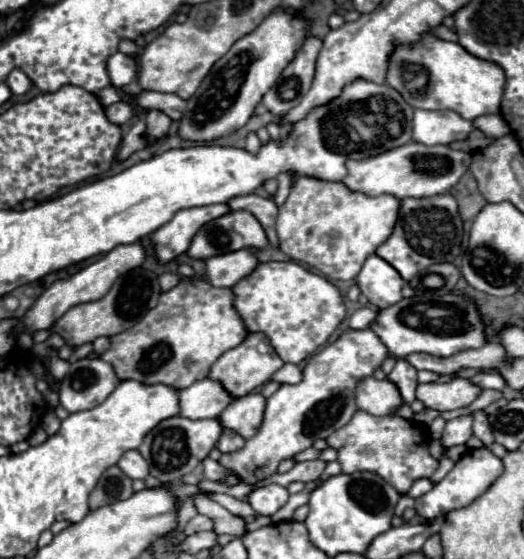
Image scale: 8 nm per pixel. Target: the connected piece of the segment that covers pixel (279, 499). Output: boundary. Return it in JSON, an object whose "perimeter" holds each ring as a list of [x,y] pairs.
{"perimeter":[[[277,483],[257,487],[247,497],[247,501],[255,509],[255,513],[267,515],[267,517],[271,517],[275,511],[279,511],[287,503],[287,499],[289,499],[289,491]]]}

